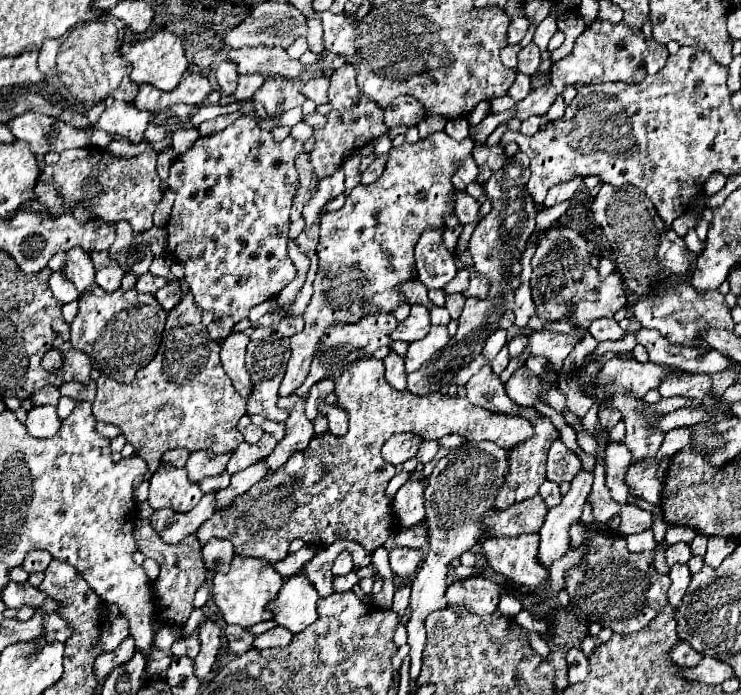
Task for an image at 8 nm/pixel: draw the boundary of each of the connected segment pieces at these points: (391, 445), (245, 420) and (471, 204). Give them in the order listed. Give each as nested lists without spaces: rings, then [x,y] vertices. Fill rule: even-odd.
[[[392,434],[382,446],[382,456],[386,462],[400,466],[418,454],[422,442],[424,440],[418,434]]]
[[[248,414],[240,418],[238,430],[244,434],[244,440],[246,440],[248,444],[256,444],[256,442],[262,438],[262,434],[264,434],[260,426],[254,426],[254,424],[250,422],[250,416],[248,416]]]
[[[456,190],[456,194],[454,194],[454,214],[458,216],[458,220],[462,224],[478,220],[478,210],[480,210],[480,204],[472,196]]]

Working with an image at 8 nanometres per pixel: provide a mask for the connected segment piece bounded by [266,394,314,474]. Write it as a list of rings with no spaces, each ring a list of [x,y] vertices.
[[[292,394],[288,398],[280,398],[278,400],[278,406],[288,412],[288,420],[284,422],[286,424],[286,434],[276,444],[276,448],[272,450],[272,454],[266,460],[268,474],[274,474],[282,464],[286,464],[286,460],[294,452],[306,450],[308,448],[308,442],[314,436],[312,422],[304,414],[304,400],[302,398],[298,398],[296,394]]]

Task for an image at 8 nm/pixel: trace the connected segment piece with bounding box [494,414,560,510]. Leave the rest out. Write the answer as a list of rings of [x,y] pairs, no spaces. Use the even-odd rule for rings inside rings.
[[[534,416],[530,420],[530,424],[534,426],[534,436],[530,436],[530,440],[524,440],[522,444],[516,444],[514,448],[508,450],[508,472],[504,476],[504,484],[498,490],[494,508],[498,510],[506,510],[512,504],[521,502],[529,497],[538,494],[540,484],[544,482],[544,474],[546,474],[546,450],[550,450],[552,442],[560,438],[558,428],[550,422],[550,418],[546,416]]]

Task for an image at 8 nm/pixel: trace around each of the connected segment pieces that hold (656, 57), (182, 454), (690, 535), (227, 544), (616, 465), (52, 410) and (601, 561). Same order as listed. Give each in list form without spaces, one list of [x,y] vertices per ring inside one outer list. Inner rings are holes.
[[[606,20],[592,22],[574,42],[574,50],[552,64],[550,78],[542,86],[534,88],[522,102],[516,104],[516,118],[526,120],[530,116],[544,116],[554,100],[562,96],[566,86],[582,86],[582,84],[602,84],[602,82],[628,82],[638,84],[644,76],[656,74],[664,68],[668,58],[666,46],[658,44],[656,40],[646,40],[646,36],[640,32],[634,32],[632,28],[626,28],[626,24],[612,24]]]
[[[174,448],[174,450],[170,450],[170,452],[164,454],[162,462],[170,464],[170,466],[176,466],[176,468],[184,468],[188,456],[190,456],[190,452],[186,452],[184,448]]]
[[[678,524],[678,526],[668,526],[668,532],[666,532],[666,542],[668,544],[676,544],[676,542],[692,542],[696,538],[696,530],[690,528],[690,526],[684,526],[684,524]]]
[[[212,538],[202,546],[202,556],[210,572],[228,572],[230,562],[234,558],[234,546],[230,540]]]
[[[608,444],[606,446],[606,486],[610,490],[610,496],[618,502],[618,504],[626,504],[628,502],[628,486],[624,482],[628,464],[630,464],[630,452],[624,444]]]
[[[36,406],[26,420],[26,428],[36,438],[50,438],[62,426],[62,420],[56,414],[56,406]]]
[[[582,522],[570,528],[570,546],[588,544],[582,560],[566,572],[566,592],[570,594],[570,610],[582,622],[598,622],[620,634],[632,634],[642,630],[654,616],[668,604],[666,592],[670,578],[662,576],[654,568],[654,552],[634,554],[628,550],[624,536],[604,534]]]

